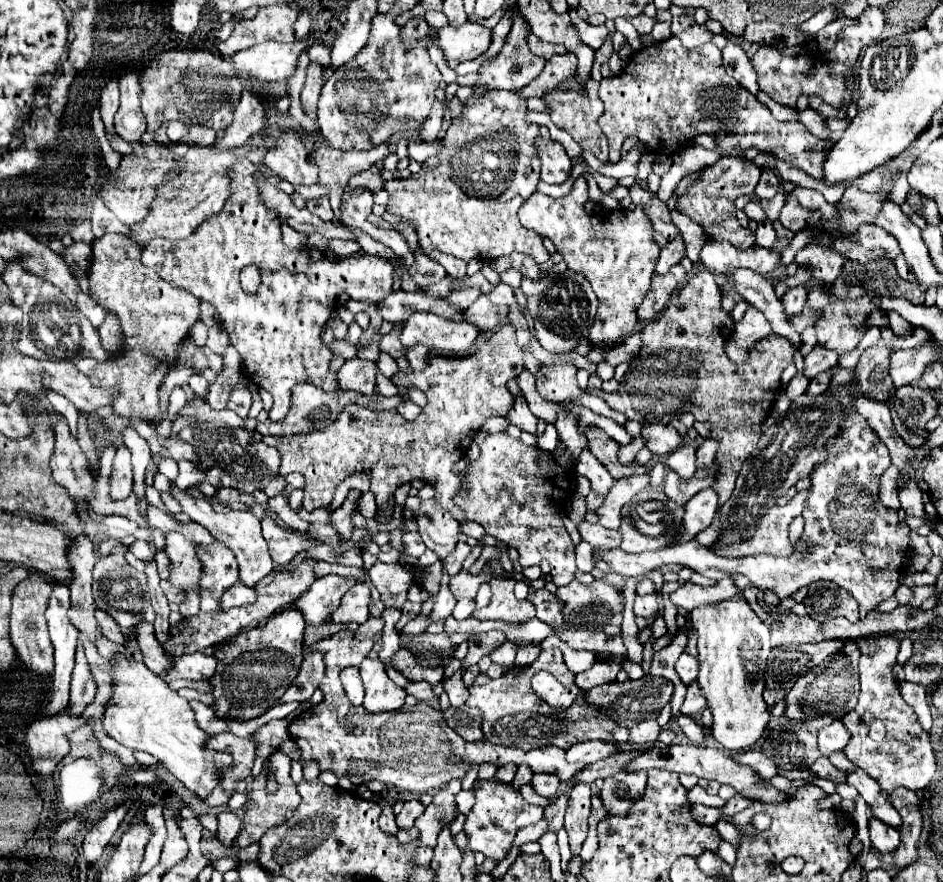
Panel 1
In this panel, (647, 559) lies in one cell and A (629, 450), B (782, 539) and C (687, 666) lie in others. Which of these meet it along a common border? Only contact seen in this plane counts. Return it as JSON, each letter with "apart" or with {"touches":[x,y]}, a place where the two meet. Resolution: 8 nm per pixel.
{"A":"apart","B":{"touches":[752,554]},"C":"apart"}

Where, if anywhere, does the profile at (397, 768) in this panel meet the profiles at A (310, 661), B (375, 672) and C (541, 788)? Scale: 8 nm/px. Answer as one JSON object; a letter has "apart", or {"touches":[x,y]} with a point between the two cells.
{"A":{"touches":[324,675]},"B":{"touches":[382,711]},"C":{"touches":[551,775]}}

